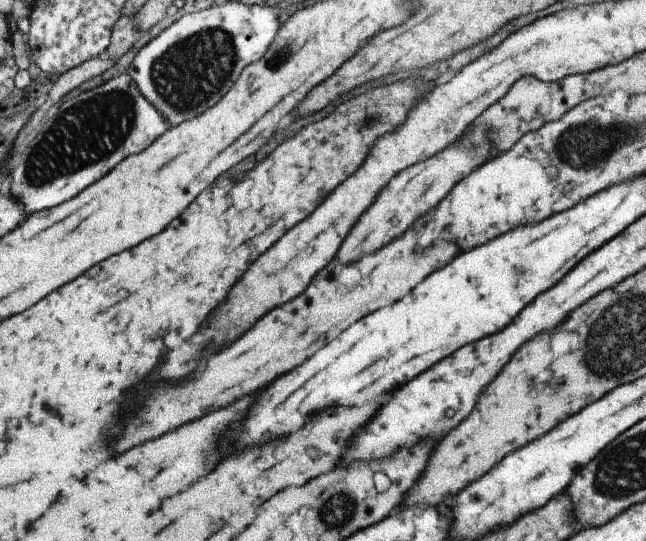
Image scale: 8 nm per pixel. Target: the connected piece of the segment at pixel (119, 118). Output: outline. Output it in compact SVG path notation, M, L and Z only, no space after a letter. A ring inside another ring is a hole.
M126 72L115 76L104 84L60 102L54 108L17 154L17 159L10 170L12 183L9 194L24 206L26 214L58 206L80 194L98 178L106 176L126 156L146 150L166 130L168 130L166 120L140 92L130 75Z

